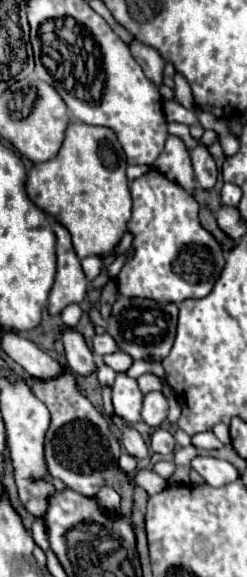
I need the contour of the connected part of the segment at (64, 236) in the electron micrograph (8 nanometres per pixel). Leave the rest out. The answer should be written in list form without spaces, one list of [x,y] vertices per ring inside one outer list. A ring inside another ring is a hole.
[[[59,223],[53,225],[53,231],[57,235],[57,275],[49,293],[47,311],[51,315],[59,315],[67,305],[81,303],[85,299],[87,279],[71,245],[69,231]]]

